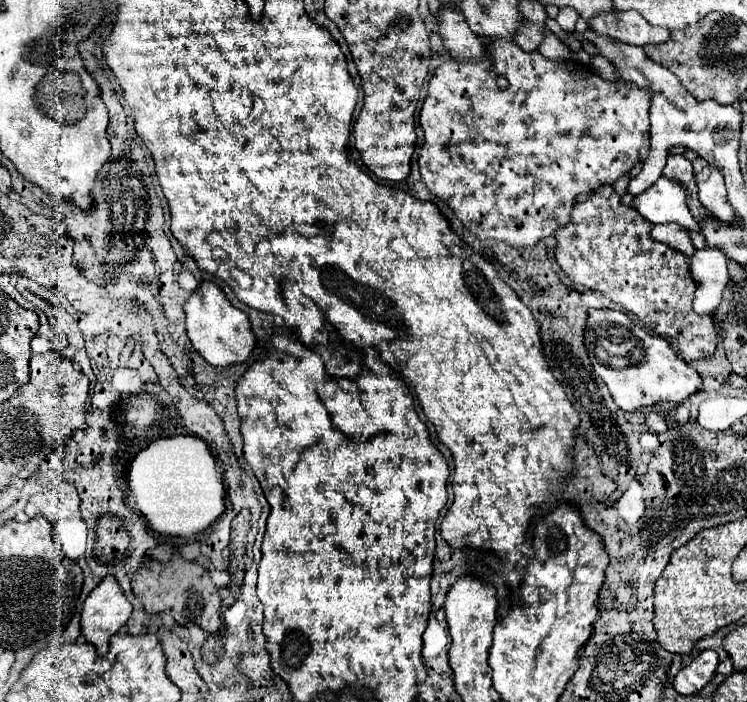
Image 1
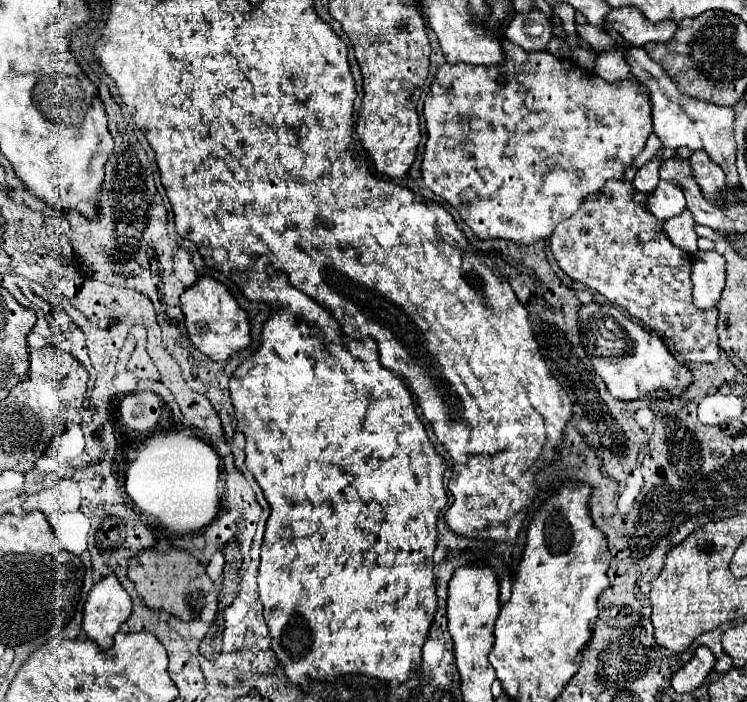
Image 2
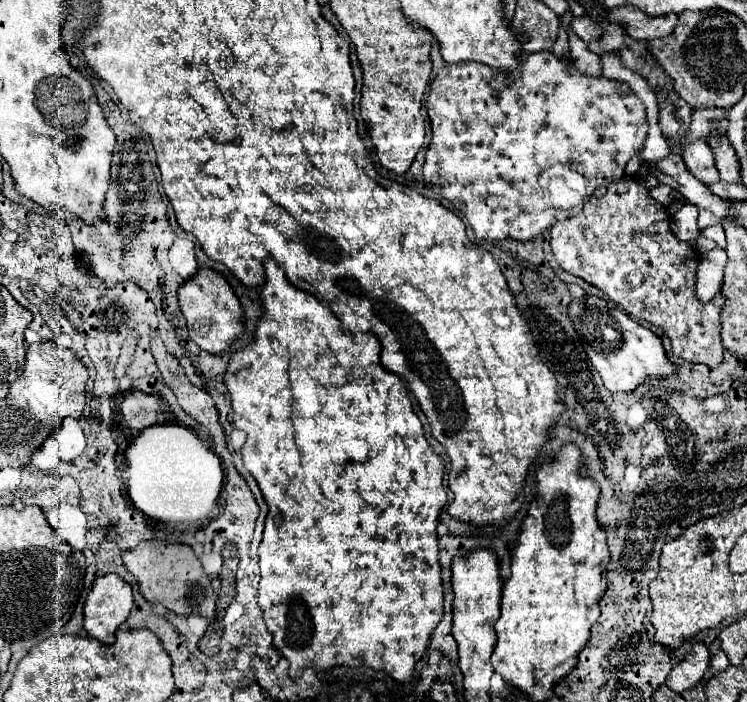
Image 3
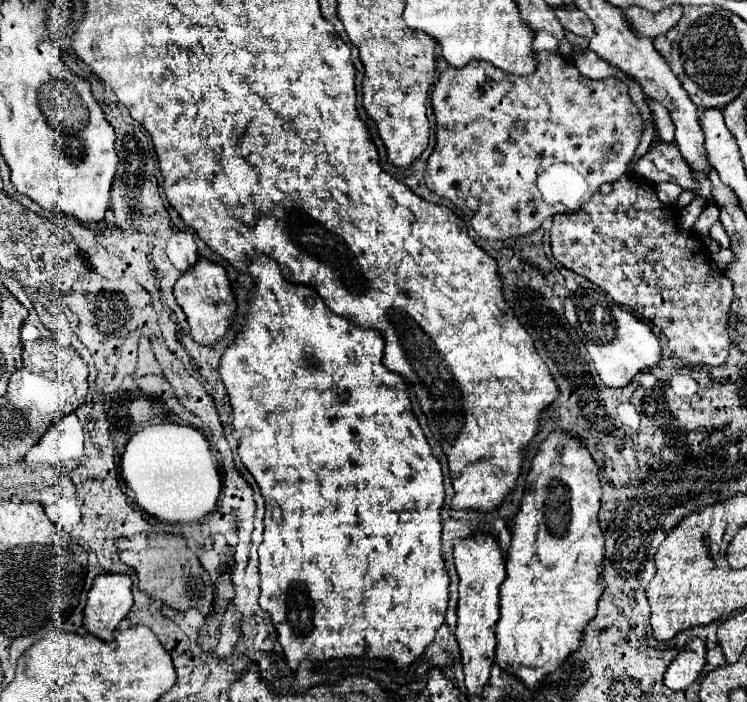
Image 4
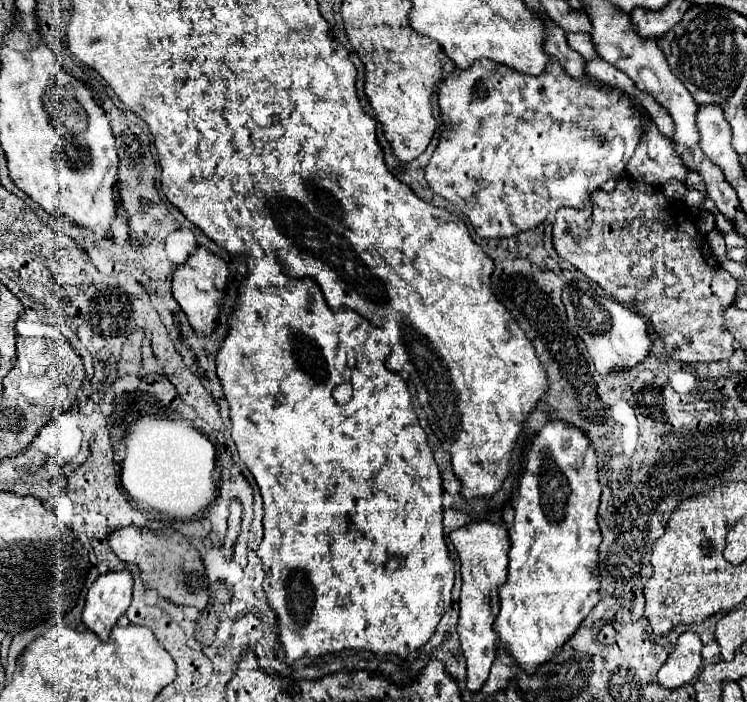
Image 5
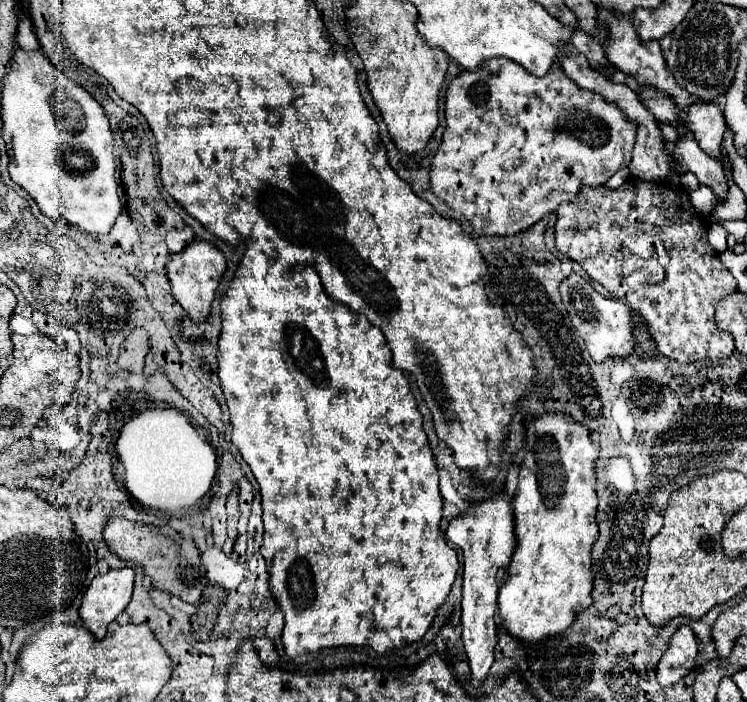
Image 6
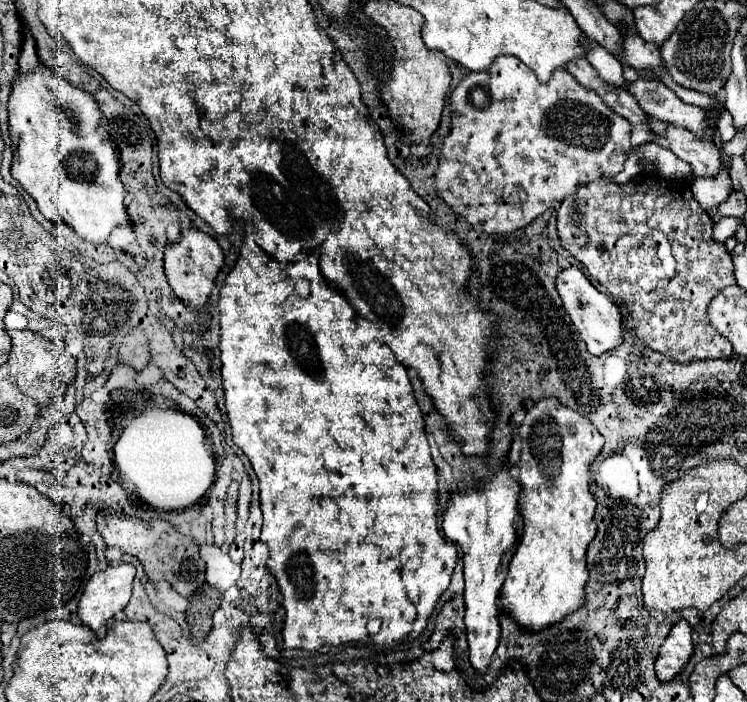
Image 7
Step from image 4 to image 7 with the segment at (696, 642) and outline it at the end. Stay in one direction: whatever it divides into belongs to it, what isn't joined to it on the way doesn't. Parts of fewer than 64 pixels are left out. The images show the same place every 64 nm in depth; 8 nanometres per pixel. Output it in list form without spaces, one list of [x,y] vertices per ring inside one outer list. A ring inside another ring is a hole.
[[[680,620],[676,626],[672,626],[666,642],[660,646],[660,656],[656,660],[656,676],[662,682],[674,680],[684,670],[692,654],[692,628],[686,620]]]

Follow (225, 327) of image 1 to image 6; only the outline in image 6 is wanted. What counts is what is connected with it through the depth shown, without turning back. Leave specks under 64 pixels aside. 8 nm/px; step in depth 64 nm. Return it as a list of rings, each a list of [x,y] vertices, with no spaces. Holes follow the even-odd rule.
[[[194,240],[180,254],[170,256],[166,270],[172,284],[172,294],[178,300],[178,304],[188,312],[188,318],[196,324],[206,322],[210,316],[212,300],[216,296],[216,288],[226,272],[226,258],[222,256],[222,252],[216,250],[210,242]]]

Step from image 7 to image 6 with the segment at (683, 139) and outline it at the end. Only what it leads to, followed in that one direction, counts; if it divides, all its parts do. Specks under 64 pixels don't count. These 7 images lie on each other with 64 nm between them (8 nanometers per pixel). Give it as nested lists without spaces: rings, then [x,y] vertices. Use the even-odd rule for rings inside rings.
[[[686,134],[684,140],[678,138],[672,154],[682,164],[684,170],[696,174],[700,184],[712,188],[718,202],[726,200],[728,180],[724,176],[724,166],[718,160],[714,160],[712,156],[706,156],[706,152],[696,144],[692,134]]]

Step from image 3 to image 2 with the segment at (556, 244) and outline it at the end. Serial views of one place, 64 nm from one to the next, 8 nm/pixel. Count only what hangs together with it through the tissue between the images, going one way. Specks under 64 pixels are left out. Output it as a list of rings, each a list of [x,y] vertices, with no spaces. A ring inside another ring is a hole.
[[[610,180],[596,200],[584,202],[573,216],[556,226],[554,234],[550,236],[552,254],[558,266],[572,280],[598,290],[610,302],[628,310],[632,318],[644,322],[654,332],[670,338],[684,362],[716,362],[720,352],[716,336],[718,310],[698,310],[692,304],[692,256],[680,248],[674,248],[672,242],[660,232],[660,222],[652,214],[644,214],[642,206],[642,202],[636,202],[630,182]]]

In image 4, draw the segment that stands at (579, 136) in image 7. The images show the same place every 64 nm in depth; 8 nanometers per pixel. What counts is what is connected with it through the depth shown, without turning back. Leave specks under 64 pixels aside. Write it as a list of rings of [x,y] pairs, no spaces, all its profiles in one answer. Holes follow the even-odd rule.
[[[536,52],[536,62],[538,62],[538,66],[536,66],[536,72],[532,72],[532,76],[508,76],[506,72],[492,68],[492,64],[488,64],[488,62],[472,60],[472,64],[466,64],[464,68],[448,66],[448,70],[442,72],[438,82],[434,84],[432,112],[436,116],[436,146],[426,162],[424,182],[432,192],[436,192],[442,198],[448,198],[458,210],[462,210],[464,216],[470,220],[474,232],[482,240],[486,240],[486,238],[506,240],[510,236],[526,236],[526,234],[532,234],[534,230],[538,230],[548,216],[580,210],[604,182],[612,184],[628,170],[628,164],[630,164],[634,150],[640,144],[640,136],[644,132],[644,120],[640,116],[640,110],[634,106],[634,102],[628,94],[626,82],[620,82],[618,78],[590,80],[590,78],[582,76],[576,70],[576,66],[572,66],[570,62],[566,62],[562,56],[558,56],[554,52]]]

